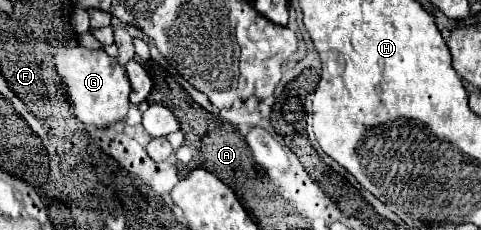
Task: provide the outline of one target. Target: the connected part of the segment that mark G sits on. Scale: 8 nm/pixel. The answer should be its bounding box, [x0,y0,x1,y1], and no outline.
[54,45,130,129]

